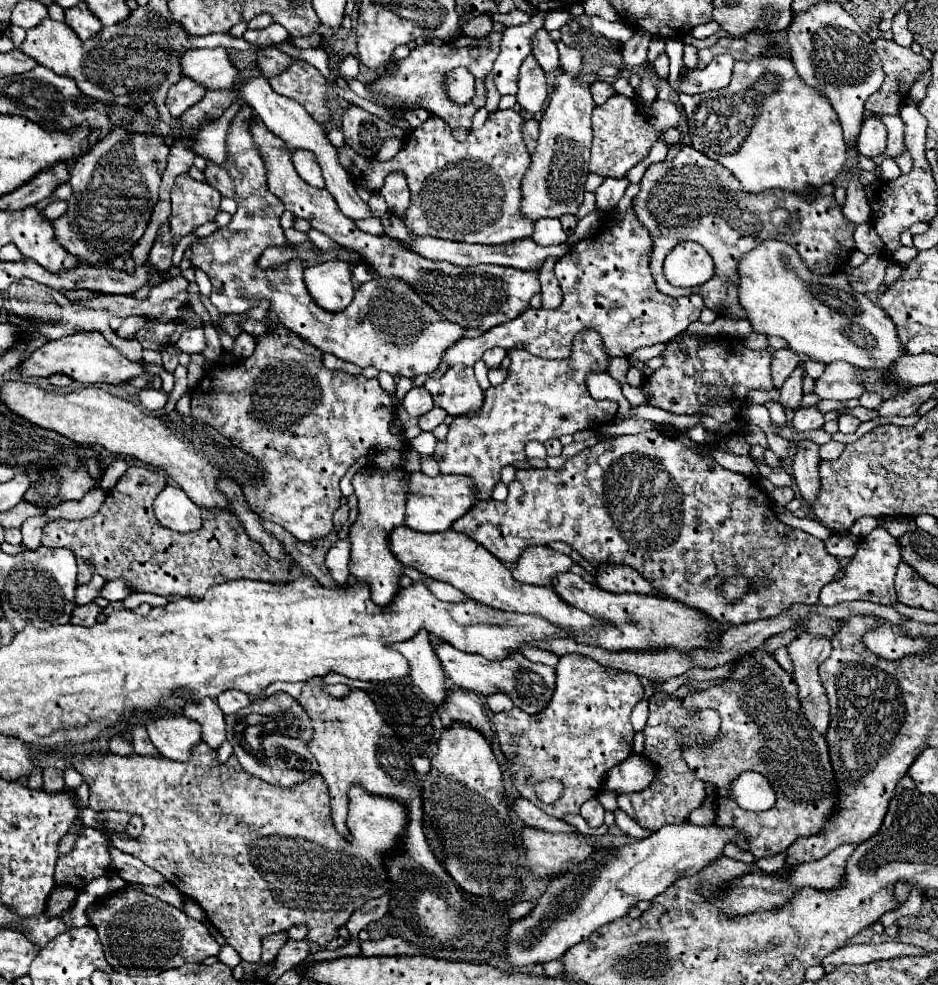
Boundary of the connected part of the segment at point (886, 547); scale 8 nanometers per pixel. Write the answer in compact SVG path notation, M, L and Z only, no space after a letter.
M883 527L873 529L865 541L859 541L859 549L855 557L841 569L841 577L821 589L821 605L837 605L843 601L871 601L881 605L895 605L894 578L898 564L901 562L901 551L898 540Z

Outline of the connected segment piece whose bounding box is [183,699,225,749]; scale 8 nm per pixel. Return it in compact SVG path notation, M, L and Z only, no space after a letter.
M213 699L199 703L189 703L183 707L183 715L201 725L201 737L211 747L217 749L225 741L225 721L219 705Z

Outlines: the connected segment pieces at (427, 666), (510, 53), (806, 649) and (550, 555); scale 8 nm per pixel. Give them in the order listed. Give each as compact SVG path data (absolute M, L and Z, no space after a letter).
M425 631L417 633L413 639L405 643L393 645L411 667L411 679L413 683L437 705L437 701L445 699L445 675L439 657L435 655L429 635Z
M535 15L531 17L531 21L517 27L507 27L503 31L501 53L493 65L495 87L501 95L517 93L519 67L525 61L525 57L531 53L531 37L537 29L543 27L543 21L545 21L543 15Z
M801 633L801 637L793 639L789 645L787 645L787 651L789 651L789 659L793 661L793 679L797 683L797 689L799 689L799 703L803 707L803 713L805 717L809 719L809 723L821 733L825 735L827 727L829 727L829 701L825 697L825 689L819 681L819 673L817 673L817 667L821 661L825 661L831 653L831 643L825 641L825 639L815 639L815 637L809 637L807 633Z
M533 545L521 553L521 557L511 573L513 573L513 579L517 579L519 583L549 585L557 573L569 571L571 565L573 565L573 561L569 555L557 553L549 547Z

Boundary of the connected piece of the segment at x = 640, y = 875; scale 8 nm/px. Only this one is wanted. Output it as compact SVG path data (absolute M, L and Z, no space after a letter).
M685 821L681 825L667 825L635 843L595 851L587 861L583 861L579 865L571 865L567 873L549 881L547 891L541 895L541 899L537 901L531 915L515 921L511 925L509 937L507 937L509 963L521 967L521 965L535 965L535 963L547 963L553 959L561 959L569 947L589 939L589 935L595 929L599 929L601 925L611 923L619 917L625 917L637 901L653 899L655 895L663 893L669 885L673 885L677 879L697 875L703 867L707 867L709 863L723 857L723 849L727 843L735 843L739 849L747 851L749 837L737 829L725 829L715 823L701 827L701 825L693 825L693 823Z

